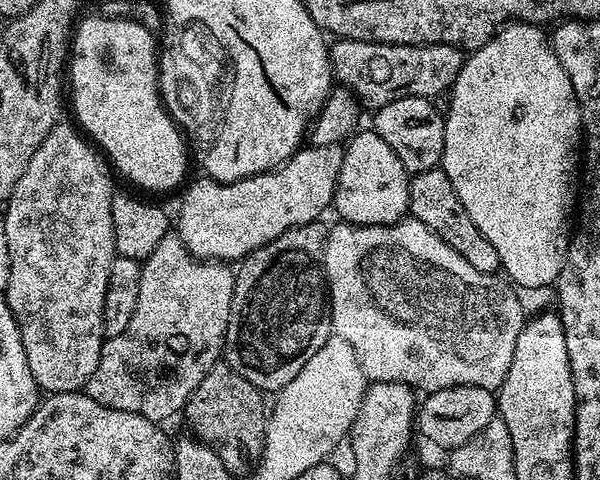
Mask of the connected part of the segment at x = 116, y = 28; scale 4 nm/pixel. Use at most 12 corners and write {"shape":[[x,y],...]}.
{"shape":[[129,18],[71,36],[75,121],[144,190],[190,154],[158,42]]}

